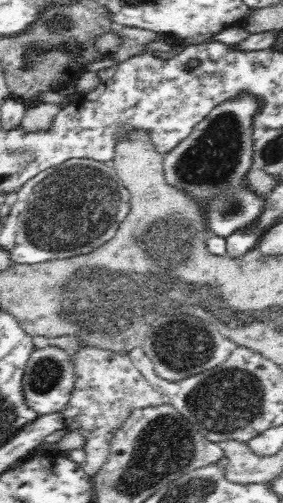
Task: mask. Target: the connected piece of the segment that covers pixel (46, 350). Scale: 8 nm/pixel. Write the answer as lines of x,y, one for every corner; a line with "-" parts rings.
58,346
35,348
23,375
22,393
25,404
39,416
61,412
70,401
75,384
73,356

